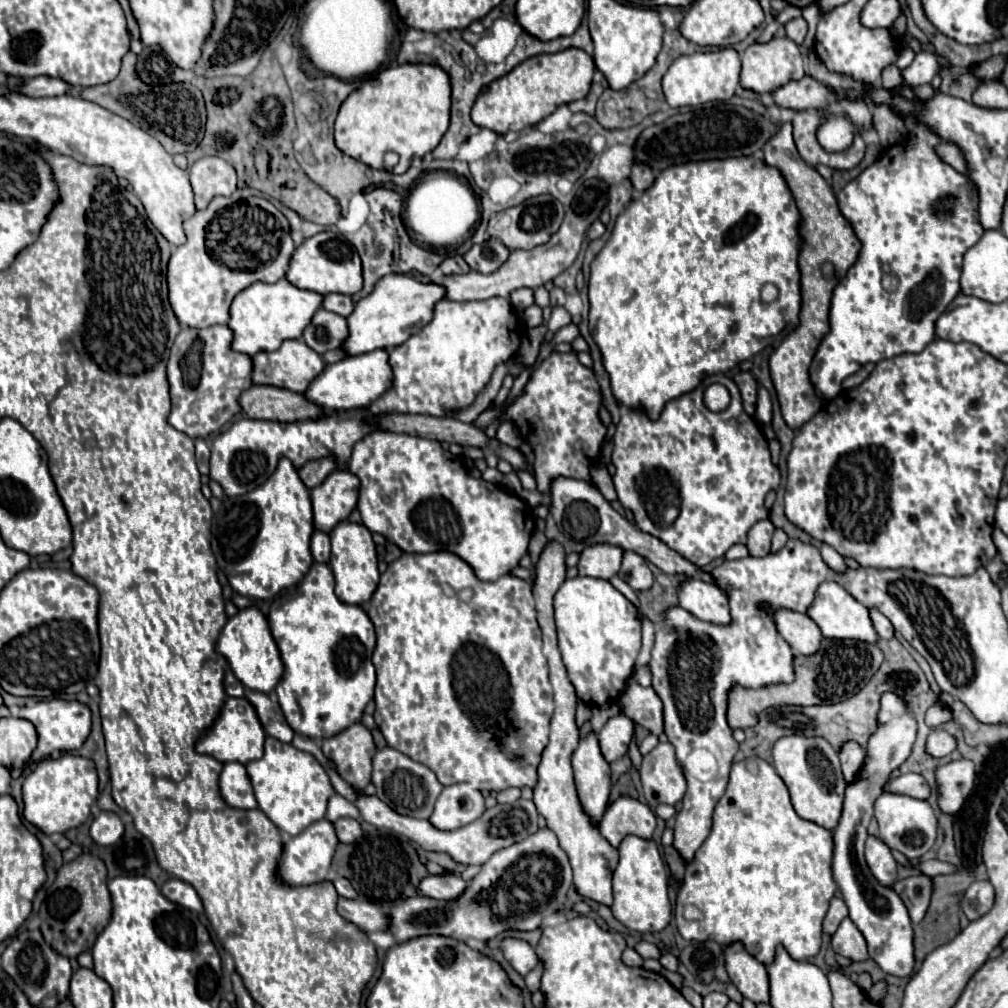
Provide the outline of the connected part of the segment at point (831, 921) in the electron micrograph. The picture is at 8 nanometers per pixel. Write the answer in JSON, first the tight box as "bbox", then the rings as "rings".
{"bbox":[823,898,847,934],"rings":[[[833,898],[831,900],[831,906],[829,906],[829,912],[823,920],[823,932],[825,934],[835,934],[835,930],[839,928],[841,920],[847,916],[847,906],[841,898]]]}

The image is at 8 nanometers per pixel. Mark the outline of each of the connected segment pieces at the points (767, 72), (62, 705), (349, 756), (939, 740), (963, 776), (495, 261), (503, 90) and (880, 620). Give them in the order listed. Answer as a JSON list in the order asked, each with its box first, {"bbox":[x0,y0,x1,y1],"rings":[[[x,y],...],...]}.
[{"bbox":[741,38,805,94],"rings":[[[773,38],[765,44],[751,44],[743,52],[743,68],[741,68],[741,88],[753,90],[757,94],[771,94],[777,88],[785,86],[789,80],[801,80],[805,76],[803,54],[801,48],[791,38]]]},{"bbox":[19,700,91,765],"rings":[[[41,700],[35,702],[33,706],[25,706],[19,712],[21,718],[33,722],[33,726],[37,728],[39,734],[39,744],[35,748],[35,752],[31,754],[31,762],[33,765],[47,758],[51,752],[61,750],[61,752],[69,752],[69,750],[77,750],[83,746],[83,742],[87,740],[89,732],[91,732],[91,710],[87,704],[77,702],[77,700]]]},{"bbox":[321,722,375,790],"rings":[[[361,722],[351,724],[341,734],[323,738],[321,750],[337,764],[337,772],[347,784],[357,790],[363,790],[369,784],[375,744],[371,732]]]},{"bbox":[925,728,955,758],"rings":[[[943,728],[941,730],[933,730],[927,736],[925,750],[933,758],[945,758],[945,756],[949,756],[955,750],[955,738],[947,730],[943,730]]]},{"bbox":[937,758,975,814],"rings":[[[959,758],[953,760],[937,770],[939,780],[939,806],[947,814],[957,814],[967,800],[973,784],[975,784],[975,770],[973,762]]]},{"bbox":[463,238,509,274],"rings":[[[491,238],[483,244],[473,244],[463,258],[471,266],[471,270],[477,270],[481,274],[491,274],[507,260],[507,256],[509,250],[505,248],[505,244],[497,238]]]},{"bbox":[471,48,593,134],"rings":[[[567,48],[555,54],[527,58],[503,78],[497,78],[489,86],[481,88],[471,110],[471,118],[477,126],[489,128],[497,134],[505,134],[509,130],[519,132],[547,118],[551,112],[555,112],[557,106],[585,98],[591,88],[593,74],[593,56],[581,48]]]},{"bbox":[869,608,893,638],"rings":[[[869,608],[869,616],[871,616],[871,622],[875,626],[875,632],[881,638],[893,638],[893,624],[877,608]]]}]

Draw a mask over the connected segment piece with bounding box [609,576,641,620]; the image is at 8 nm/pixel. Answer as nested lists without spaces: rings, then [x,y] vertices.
[[[613,576],[609,582],[611,582],[611,584],[613,584],[613,586],[615,586],[615,588],[617,588],[617,590],[619,590],[619,592],[621,592],[621,594],[635,606],[635,608],[637,608],[637,612],[639,612],[639,620],[641,620],[641,610],[639,610],[639,598],[637,598],[637,592],[635,592],[625,580],[621,580],[619,576]]]

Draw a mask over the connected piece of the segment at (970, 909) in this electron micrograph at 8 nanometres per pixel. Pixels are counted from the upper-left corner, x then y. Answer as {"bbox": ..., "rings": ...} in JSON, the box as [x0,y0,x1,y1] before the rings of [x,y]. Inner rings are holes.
{"bbox":[961,882,995,920],"rings":[[[973,882],[965,890],[965,896],[963,896],[963,902],[961,902],[965,916],[969,920],[981,918],[983,914],[987,914],[991,910],[993,898],[995,898],[995,892],[993,892],[991,882]]]}

